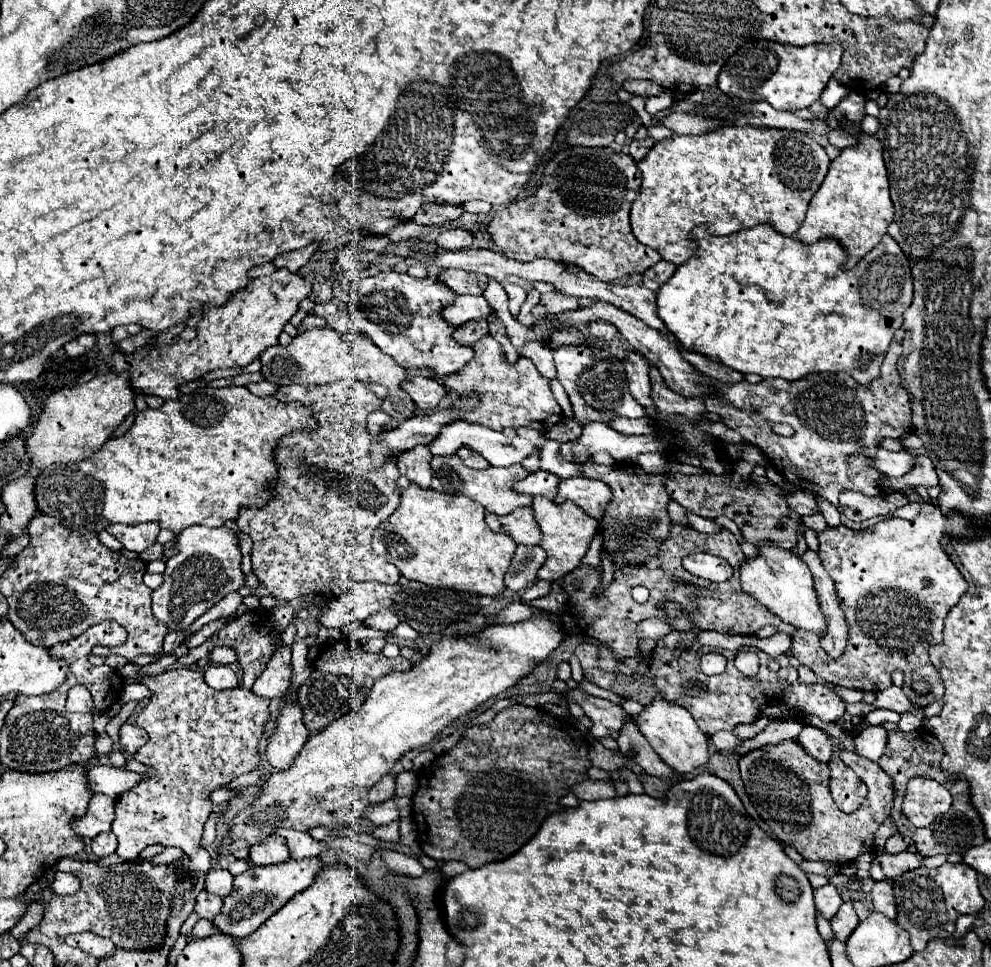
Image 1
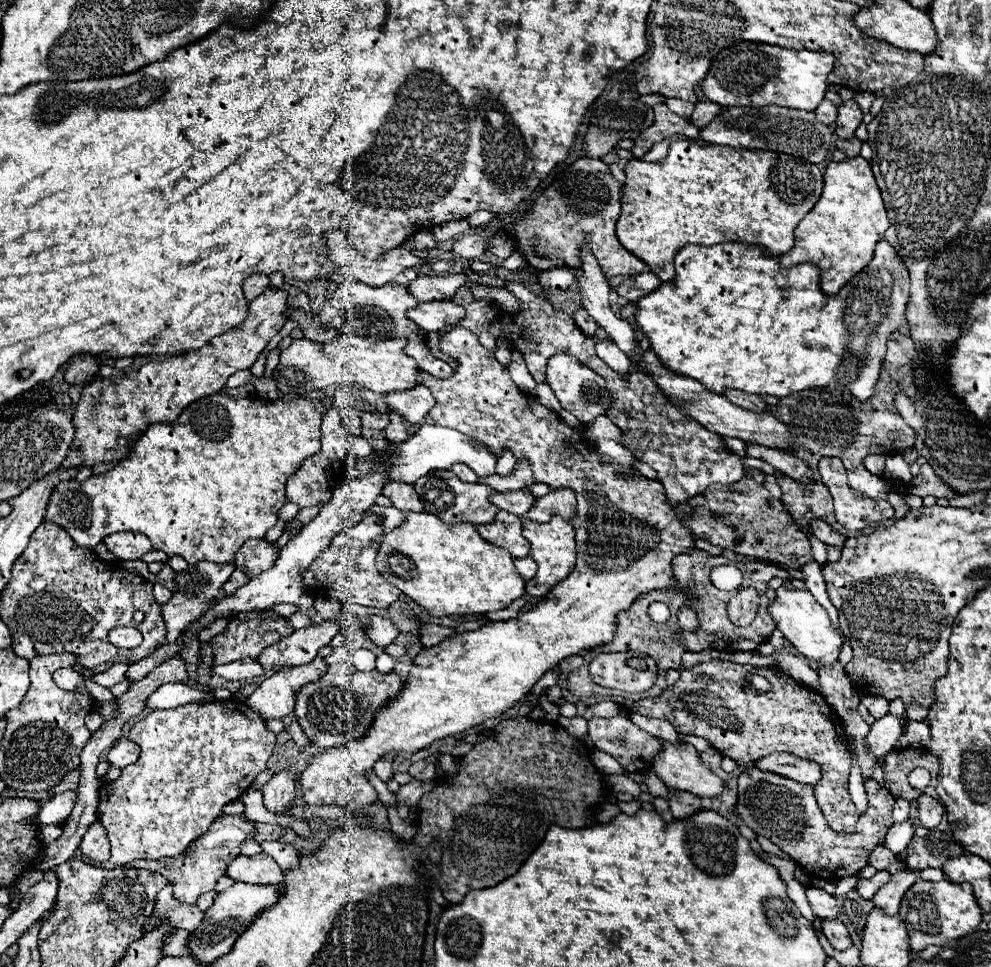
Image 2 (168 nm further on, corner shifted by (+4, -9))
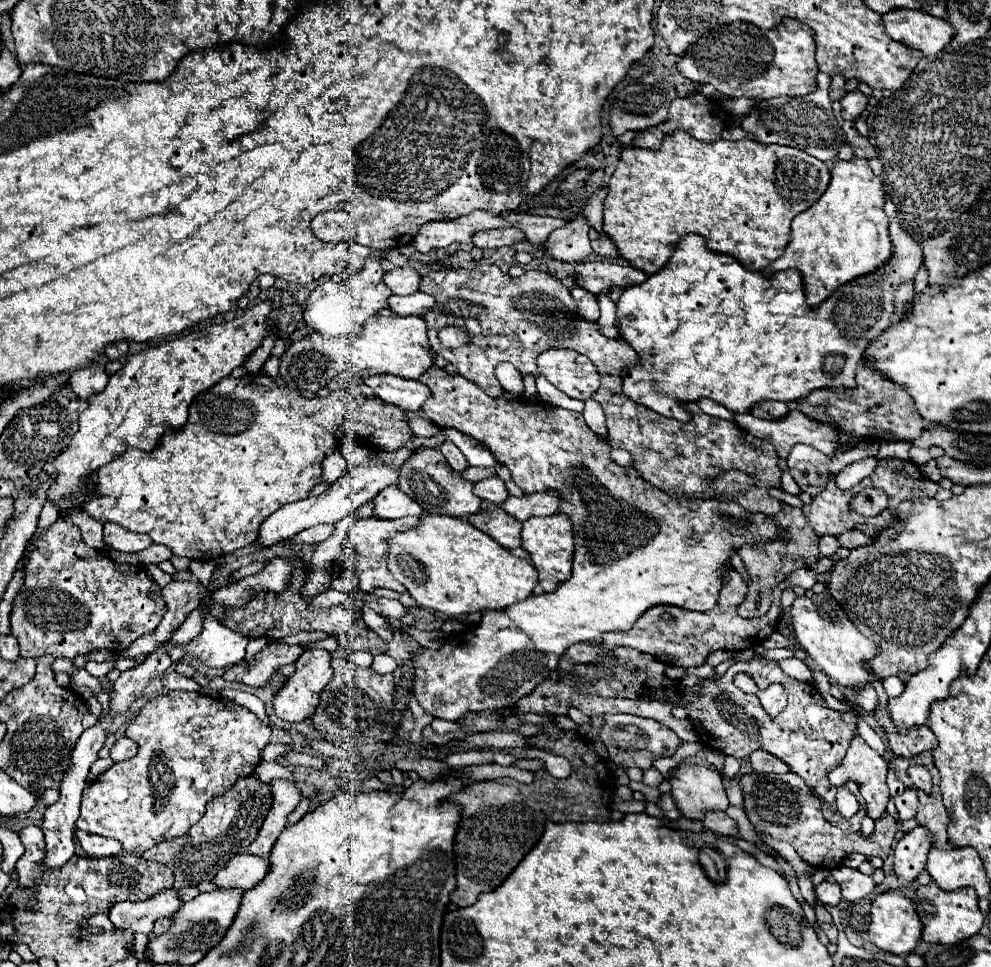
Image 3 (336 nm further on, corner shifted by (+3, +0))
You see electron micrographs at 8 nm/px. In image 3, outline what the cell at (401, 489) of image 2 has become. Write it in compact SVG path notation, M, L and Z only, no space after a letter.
M398 486L384 488L374 498L374 516L378 518L402 518L402 516L422 516L422 508L410 496L406 496Z

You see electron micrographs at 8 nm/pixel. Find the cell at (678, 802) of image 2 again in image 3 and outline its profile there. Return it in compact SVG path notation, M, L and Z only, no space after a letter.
M710 810L710 812L704 812L704 820L702 820L704 828L710 828L710 830L716 830L720 834L726 834L726 836L738 836L738 828L736 828L736 822L722 810Z

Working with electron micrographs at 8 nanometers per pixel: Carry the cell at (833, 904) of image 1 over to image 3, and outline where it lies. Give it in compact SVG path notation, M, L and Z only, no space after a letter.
M822 882L814 888L814 894L816 898L824 904L824 906L838 906L838 902L842 900L840 896L840 886L836 882Z

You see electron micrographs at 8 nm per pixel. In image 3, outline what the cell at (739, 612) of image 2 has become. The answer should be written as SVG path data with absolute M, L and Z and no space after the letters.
M782 504L782 510L774 514L774 520L778 522L780 534L778 540L764 542L764 544L744 544L738 548L738 556L746 564L746 572L750 576L750 586L746 600L736 608L742 618L754 618L754 616L764 616L770 608L772 600L772 588L780 580L784 580L792 570L798 568L810 568L818 562L818 534L806 524L806 516L802 514L800 508L794 508L790 504Z

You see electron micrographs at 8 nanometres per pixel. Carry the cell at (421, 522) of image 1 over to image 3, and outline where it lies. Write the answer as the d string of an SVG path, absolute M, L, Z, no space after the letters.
M426 514L416 528L392 536L386 564L420 606L452 618L476 610L502 610L526 600L538 584L538 572L530 560L512 556L468 520L446 514Z

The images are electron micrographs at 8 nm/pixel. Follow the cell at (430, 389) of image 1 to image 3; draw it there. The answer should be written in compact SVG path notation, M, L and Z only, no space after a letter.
M380 374L364 378L364 384L374 390L376 396L402 408L404 412L418 412L422 404L430 396L430 388L426 388L418 380L406 380L400 376Z

